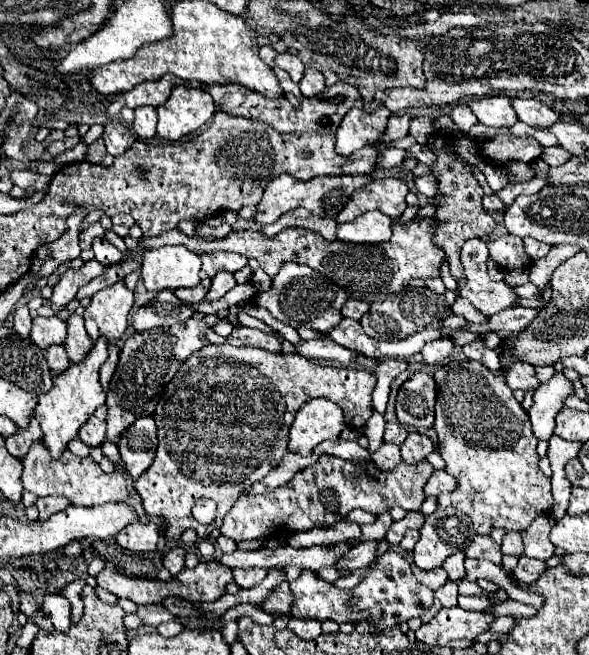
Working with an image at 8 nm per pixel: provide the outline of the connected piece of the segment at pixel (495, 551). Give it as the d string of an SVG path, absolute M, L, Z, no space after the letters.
M483 535L473 537L465 555L471 559L487 559L487 561L493 561L495 565L501 565L501 557L503 557L501 547L491 537L483 537Z

